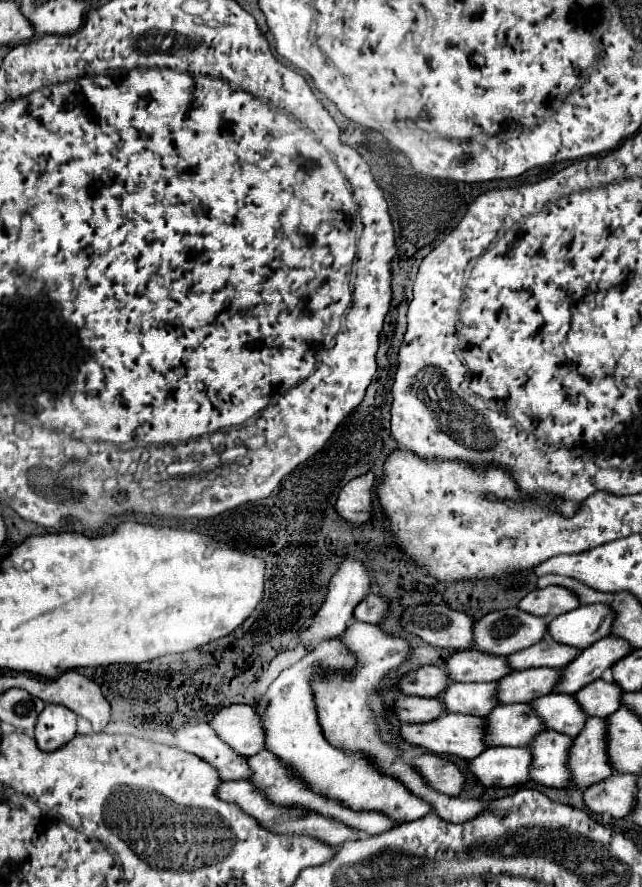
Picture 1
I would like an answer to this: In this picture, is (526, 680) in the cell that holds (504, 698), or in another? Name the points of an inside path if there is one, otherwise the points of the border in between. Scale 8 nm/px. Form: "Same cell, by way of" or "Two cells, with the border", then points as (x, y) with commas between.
Same cell, by way of (513, 686)

